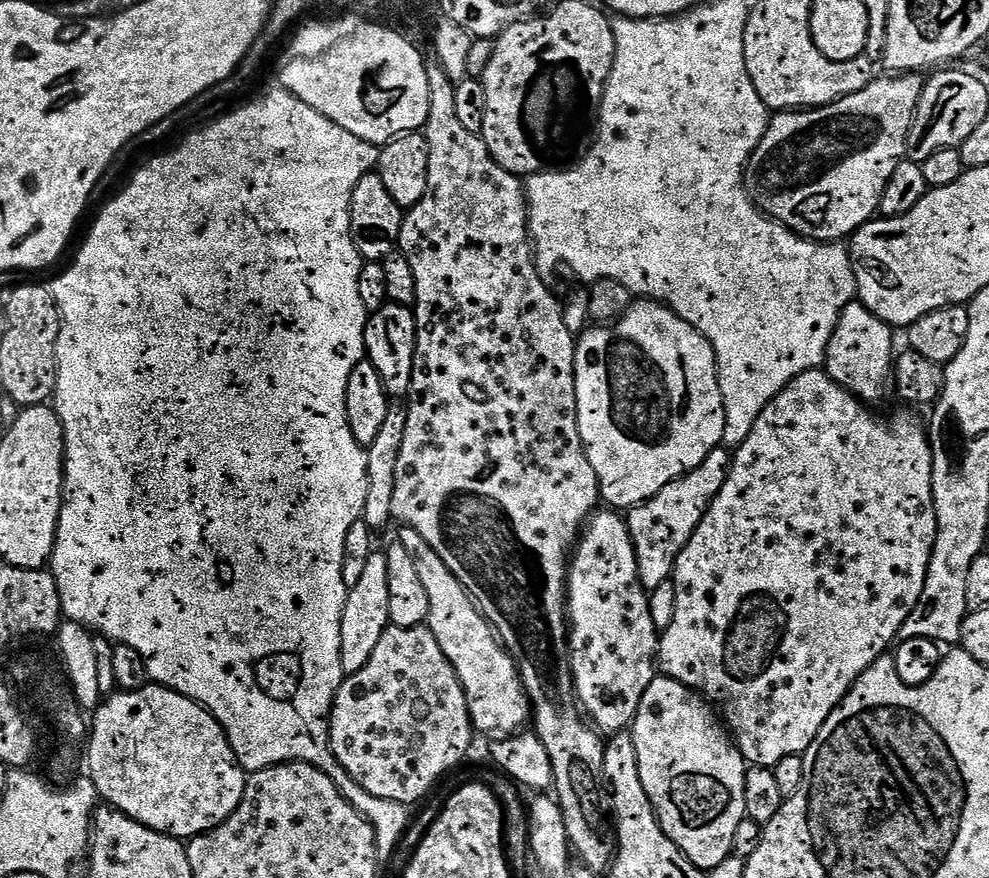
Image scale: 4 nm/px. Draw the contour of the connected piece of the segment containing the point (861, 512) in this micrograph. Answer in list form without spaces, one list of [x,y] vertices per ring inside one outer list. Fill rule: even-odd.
[[[815,368],[809,372],[798,374],[798,378],[790,381],[768,403],[766,410],[762,410],[762,414],[758,414],[758,422],[754,422],[754,430],[750,430],[750,438],[746,438],[746,442],[742,442],[739,448],[735,449],[732,465],[728,468],[728,477],[722,486],[722,490],[718,490],[718,494],[713,498],[711,506],[708,507],[708,513],[704,515],[702,522],[698,522],[698,530],[694,530],[694,534],[690,538],[690,542],[686,542],[682,554],[678,554],[676,570],[673,572],[670,581],[671,587],[676,587],[676,613],[673,614],[668,629],[663,629],[660,637],[658,649],[659,671],[663,675],[669,676],[671,680],[682,682],[692,691],[699,692],[709,704],[713,705],[715,711],[722,717],[723,723],[726,725],[736,747],[744,755],[745,761],[757,768],[773,769],[778,762],[782,762],[782,758],[801,755],[812,745],[818,730],[822,730],[826,718],[830,718],[830,714],[834,709],[844,701],[846,694],[855,686],[856,679],[879,656],[885,655],[892,643],[897,643],[906,618],[910,618],[914,606],[918,606],[918,598],[922,598],[922,590],[926,586],[926,574],[928,573],[930,558],[936,541],[936,507],[934,506],[934,494],[932,493],[932,446],[928,443],[928,433],[925,425],[923,423],[920,425],[908,412],[898,413],[893,420],[883,420],[882,417],[875,416],[868,408],[871,407],[865,401],[860,400],[854,394],[850,394],[845,388],[838,386],[838,382],[830,379],[827,371]]]

